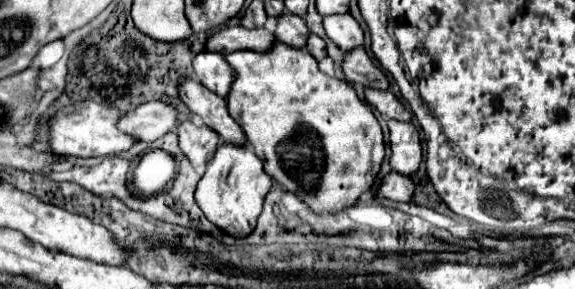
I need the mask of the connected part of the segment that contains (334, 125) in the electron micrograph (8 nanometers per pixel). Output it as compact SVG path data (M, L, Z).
M277 38L269 52L241 50L225 56L225 60L233 72L237 72L227 96L229 114L243 128L247 142L255 148L257 156L265 160L265 170L273 180L281 182L285 190L297 194L315 212L345 210L359 200L361 192L371 190L385 156L383 132L369 104L359 100L349 82L323 74L317 60L305 48L281 44Z

